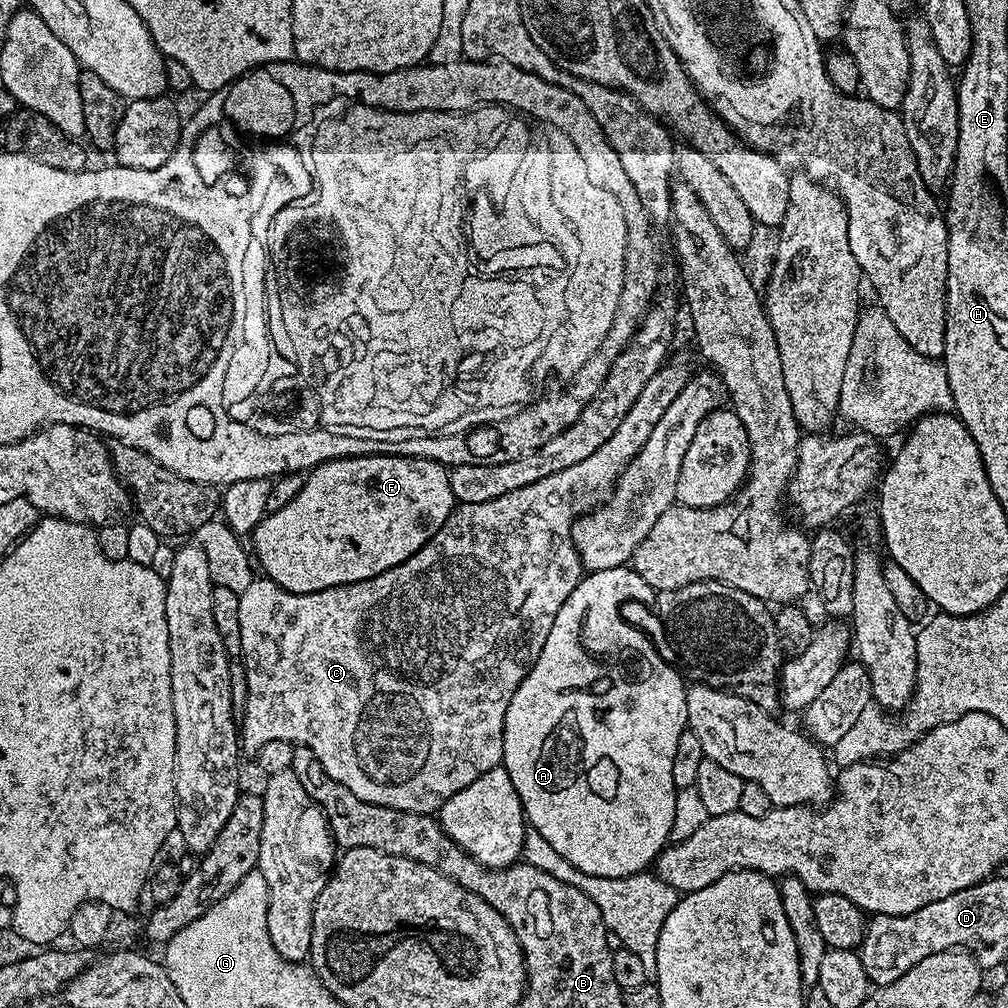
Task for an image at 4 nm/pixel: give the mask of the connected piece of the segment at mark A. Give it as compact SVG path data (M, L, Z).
M631 567L588 572L580 579L578 586L574 586L570 598L562 602L562 610L558 610L554 626L550 628L550 634L546 637L546 646L542 646L542 654L525 673L518 690L514 692L514 698L506 706L504 723L502 766L510 774L510 782L514 782L514 790L518 790L527 823L534 830L538 830L538 834L542 834L542 838L546 838L546 842L550 842L550 846L554 846L554 850L558 850L558 854L562 854L562 858L570 862L570 866L598 878L635 876L637 872L645 871L669 843L668 835L674 822L674 802L678 791L676 751L680 748L680 735L686 732L688 722L686 681L667 659L664 661L660 658L651 642L634 625L627 624L620 617L620 604L626 603L627 600L637 600L640 604L648 605L654 600L652 587Z

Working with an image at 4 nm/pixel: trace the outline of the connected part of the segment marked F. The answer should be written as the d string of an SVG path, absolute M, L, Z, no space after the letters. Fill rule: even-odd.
M324 460L303 480L304 484L295 485L298 498L294 502L281 499L265 516L263 524L246 537L247 547L254 550L255 563L264 564L263 579L272 580L274 586L286 588L290 594L319 594L327 588L355 586L360 580L378 578L415 553L412 551L412 464L344 464L341 460Z

